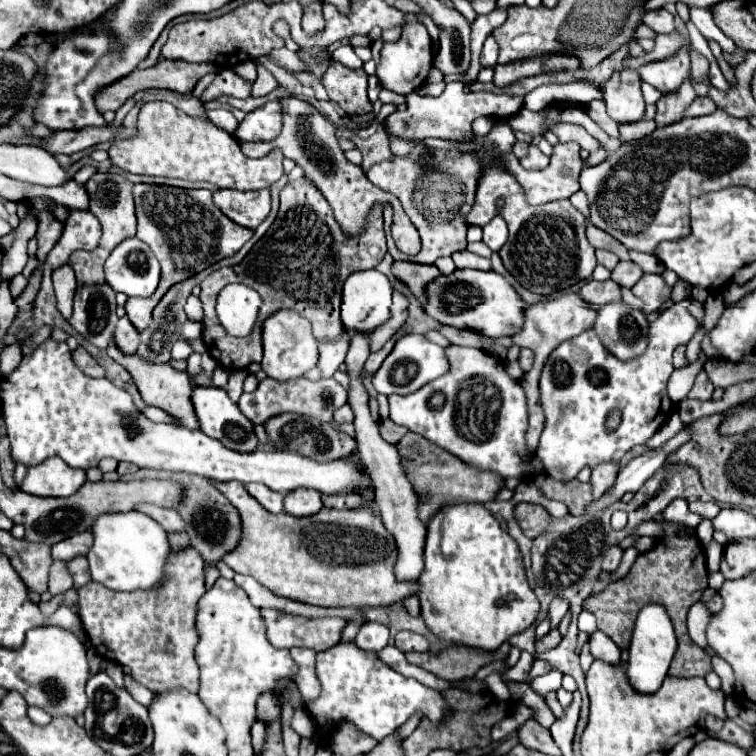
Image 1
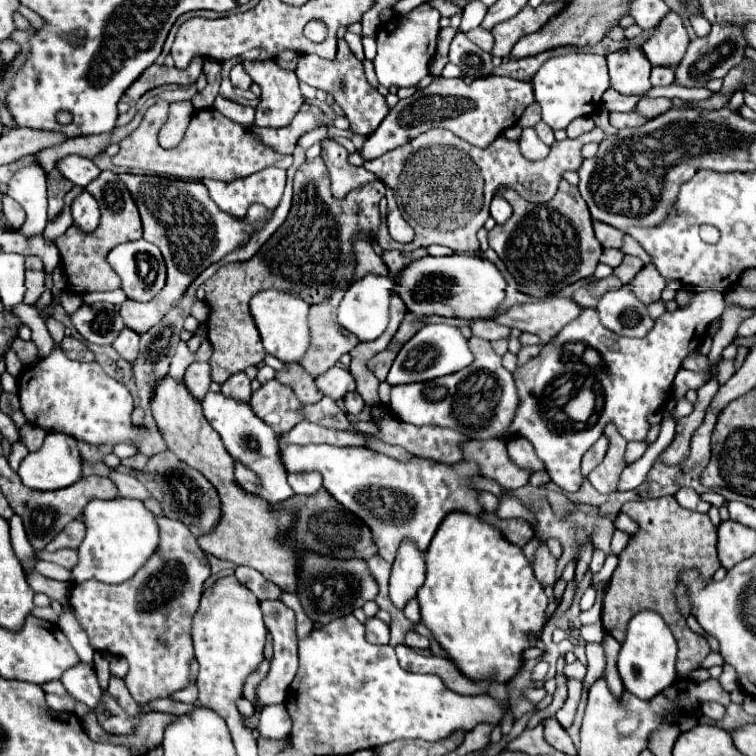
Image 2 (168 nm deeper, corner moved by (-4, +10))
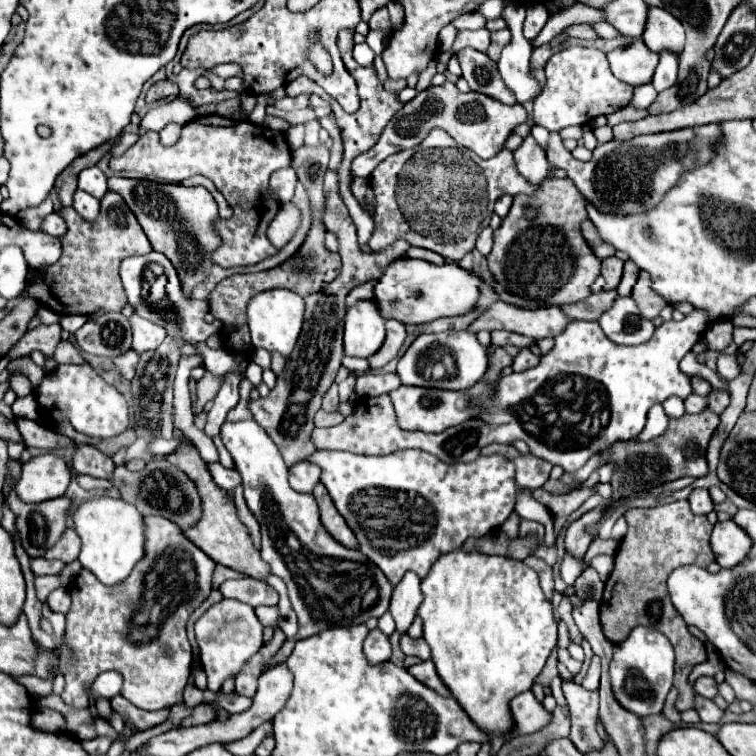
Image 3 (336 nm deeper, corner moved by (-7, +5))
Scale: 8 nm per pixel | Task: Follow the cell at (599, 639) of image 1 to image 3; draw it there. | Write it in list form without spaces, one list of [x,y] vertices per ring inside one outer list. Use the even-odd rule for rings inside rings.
[[[565,682],[563,694],[571,712],[571,742],[585,754],[589,748],[599,746],[601,738],[595,730],[599,720],[599,694],[589,692],[577,684]]]

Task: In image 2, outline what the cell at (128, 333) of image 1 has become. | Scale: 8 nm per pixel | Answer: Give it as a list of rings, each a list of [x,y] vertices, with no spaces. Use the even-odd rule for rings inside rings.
[[[124,329],[120,333],[120,337],[114,341],[114,349],[120,353],[120,357],[124,357],[128,363],[134,363],[136,355],[138,355],[138,341],[140,341],[140,335],[134,333],[132,329]]]

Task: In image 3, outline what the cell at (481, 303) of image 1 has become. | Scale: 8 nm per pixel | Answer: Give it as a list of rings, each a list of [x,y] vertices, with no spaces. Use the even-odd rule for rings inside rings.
[[[403,258],[393,262],[379,278],[379,286],[375,286],[375,304],[385,318],[395,318],[403,324],[425,324],[437,318],[469,314],[481,296],[481,284],[483,280],[479,276],[463,270],[455,262],[437,266],[425,260]]]

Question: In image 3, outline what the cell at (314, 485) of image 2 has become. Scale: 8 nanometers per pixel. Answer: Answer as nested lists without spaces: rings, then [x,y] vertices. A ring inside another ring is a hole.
[[[299,462],[289,468],[289,484],[297,492],[311,494],[313,488],[321,482],[319,476],[321,476],[319,466],[311,466],[309,462]]]

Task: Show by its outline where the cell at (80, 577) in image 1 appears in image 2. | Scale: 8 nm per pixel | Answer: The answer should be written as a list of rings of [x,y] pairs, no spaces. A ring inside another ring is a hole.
[[[60,549],[60,551],[54,551],[54,553],[40,551],[40,553],[36,553],[36,557],[42,559],[42,561],[58,563],[58,565],[62,565],[66,569],[74,569],[76,561],[78,561],[78,551],[74,551],[74,549]]]

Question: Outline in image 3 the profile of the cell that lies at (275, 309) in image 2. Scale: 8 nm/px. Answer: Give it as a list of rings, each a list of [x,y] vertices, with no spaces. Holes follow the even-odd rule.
[[[265,290],[259,292],[249,300],[247,306],[247,316],[249,316],[249,328],[251,328],[251,338],[257,348],[265,348],[269,352],[279,352],[285,358],[293,352],[295,342],[301,334],[303,326],[303,312],[305,312],[305,302],[299,298],[299,294],[291,290]]]

